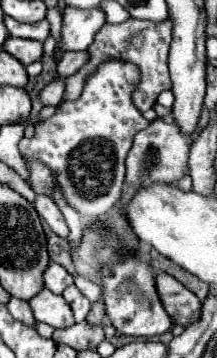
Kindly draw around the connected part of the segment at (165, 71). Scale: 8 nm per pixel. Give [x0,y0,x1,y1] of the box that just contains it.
[63,18,173,112]

